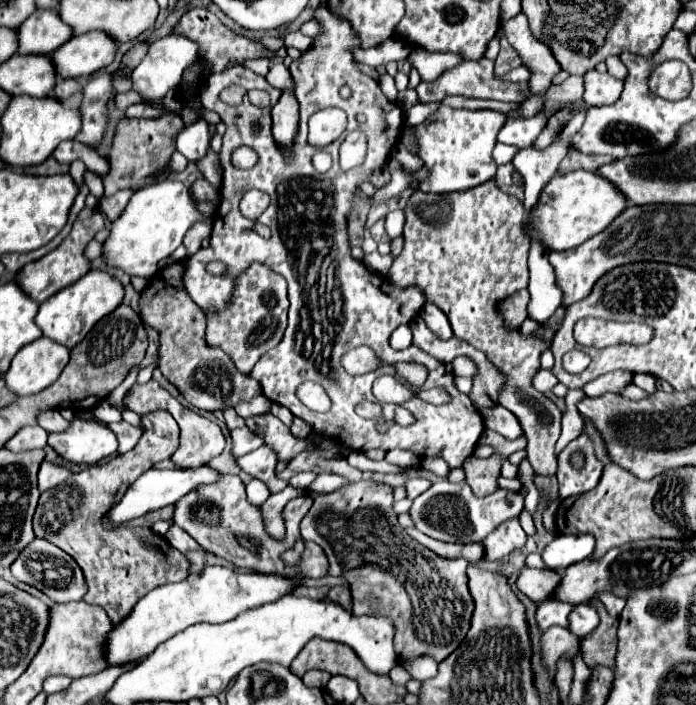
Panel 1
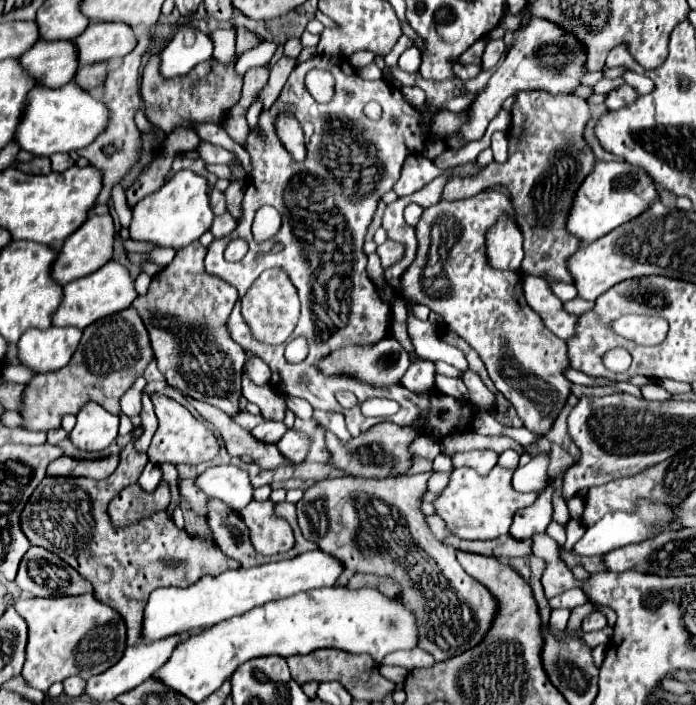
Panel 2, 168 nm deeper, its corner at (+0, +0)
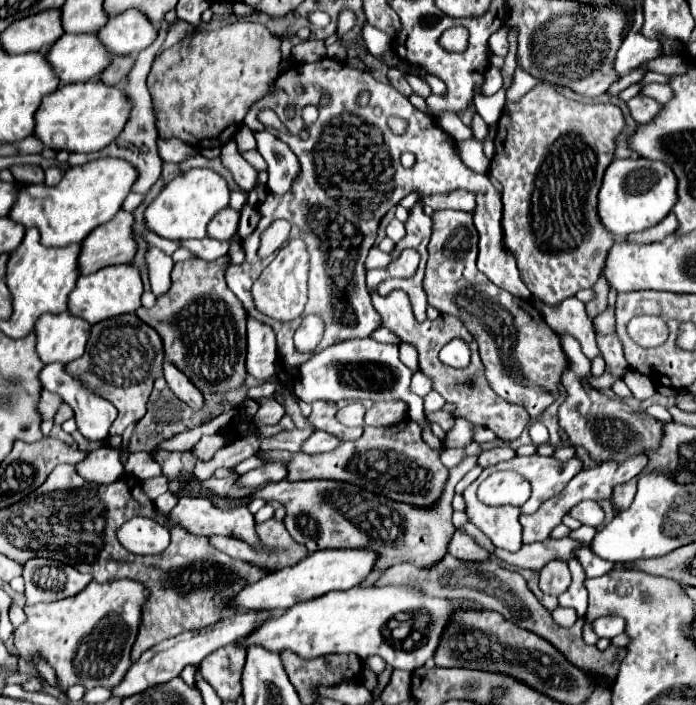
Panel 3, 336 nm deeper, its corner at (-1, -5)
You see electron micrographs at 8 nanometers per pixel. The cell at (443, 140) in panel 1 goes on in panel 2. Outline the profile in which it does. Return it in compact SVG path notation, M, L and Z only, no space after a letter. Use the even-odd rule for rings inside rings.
M532 17L528 27L514 33L506 33L504 41L506 45L510 45L510 51L496 67L494 75L490 77L490 83L476 93L476 99L468 109L468 123L462 125L456 133L448 135L448 145L452 149L460 149L470 141L480 139L490 119L500 111L502 101L518 93L522 87L528 87L528 91L542 89L548 93L570 93L580 87L580 79L586 75L586 69L582 69L582 65L586 65L586 53L582 53L582 45L578 45L578 41L570 37L570 33L562 33L558 25L542 21L542 17Z

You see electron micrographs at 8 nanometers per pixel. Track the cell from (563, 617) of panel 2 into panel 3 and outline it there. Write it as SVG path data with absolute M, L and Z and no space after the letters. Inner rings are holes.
M557 606L557 608L553 610L553 620L555 620L559 626L569 628L569 626L575 624L577 614L575 614L575 610L571 610L571 608L561 608L561 606Z

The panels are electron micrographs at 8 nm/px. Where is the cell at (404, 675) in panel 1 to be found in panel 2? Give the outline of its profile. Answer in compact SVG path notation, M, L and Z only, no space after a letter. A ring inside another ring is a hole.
M380 665L380 673L382 673L382 677L386 677L386 679L390 679L390 681L394 681L394 683L398 685L398 683L404 681L408 669L404 669L404 667L386 667L386 665Z

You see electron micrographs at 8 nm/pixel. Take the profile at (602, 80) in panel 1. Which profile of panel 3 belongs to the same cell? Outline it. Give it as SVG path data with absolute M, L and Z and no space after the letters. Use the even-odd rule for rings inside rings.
M641 94L633 96L633 98L627 102L627 106L629 106L629 112L631 112L633 120L639 122L639 124L647 124L647 122L649 122L651 118L655 118L655 114L661 110L661 104L657 104L655 100L651 100L651 98L647 98L647 96L641 96Z

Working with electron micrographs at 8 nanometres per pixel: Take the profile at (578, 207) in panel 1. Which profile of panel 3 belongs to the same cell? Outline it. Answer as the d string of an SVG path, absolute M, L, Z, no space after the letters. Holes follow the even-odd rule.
M645 158L613 160L605 170L603 184L599 188L597 216L605 230L613 234L613 238L621 240L661 222L671 212L675 198L675 176L665 162L651 162Z

